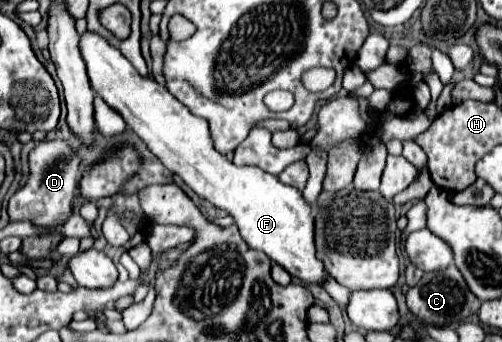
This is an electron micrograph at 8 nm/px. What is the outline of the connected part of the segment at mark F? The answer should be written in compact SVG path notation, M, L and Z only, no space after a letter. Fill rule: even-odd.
M87 30L79 40L79 52L95 94L123 116L127 126L147 144L165 168L179 174L195 194L209 200L215 208L227 210L235 218L241 238L249 248L265 252L275 264L281 264L291 276L305 284L323 286L329 280L325 264L315 254L315 220L311 206L297 188L281 184L273 174L261 168L235 166L219 154L213 148L207 120L193 116L163 84L137 74L133 64L103 36Z

